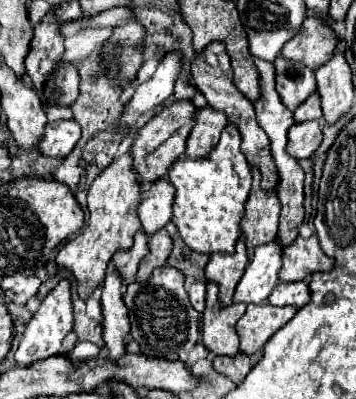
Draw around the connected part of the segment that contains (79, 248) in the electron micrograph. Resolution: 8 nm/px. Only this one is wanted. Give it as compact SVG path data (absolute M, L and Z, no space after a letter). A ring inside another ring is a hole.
M130 152L116 158L110 166L106 166L88 190L88 210L90 218L86 228L72 240L68 240L56 256L58 266L66 266L78 280L78 294L86 300L96 286L102 284L108 264L116 250L130 248L134 234L140 230L138 224L138 206L140 206L142 188L138 176L132 168Z

